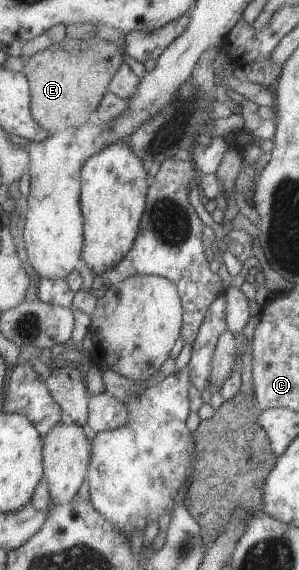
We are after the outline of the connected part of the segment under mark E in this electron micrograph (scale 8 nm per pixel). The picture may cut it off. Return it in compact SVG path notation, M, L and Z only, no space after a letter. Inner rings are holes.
M97 35L86 40L65 37L25 59L23 72L30 84L31 112L50 136L89 121L91 112L98 107L113 75L123 63L121 51L115 43Z

